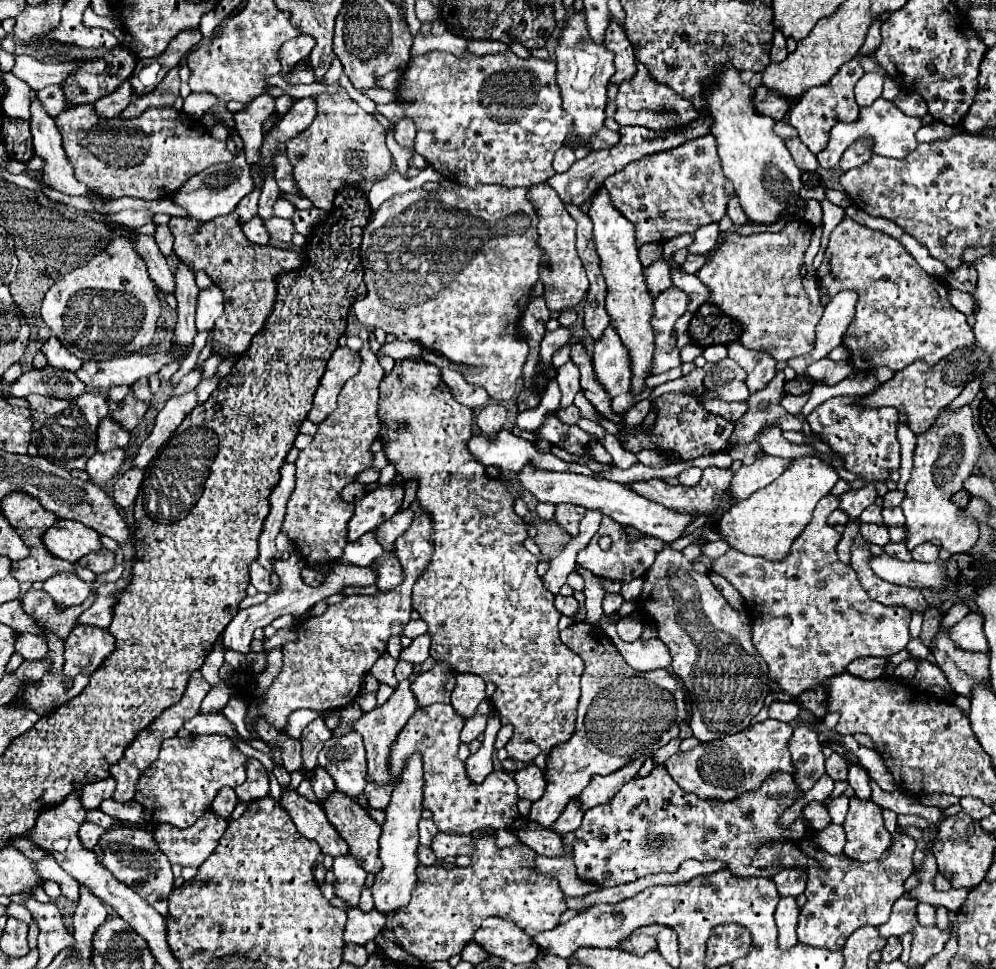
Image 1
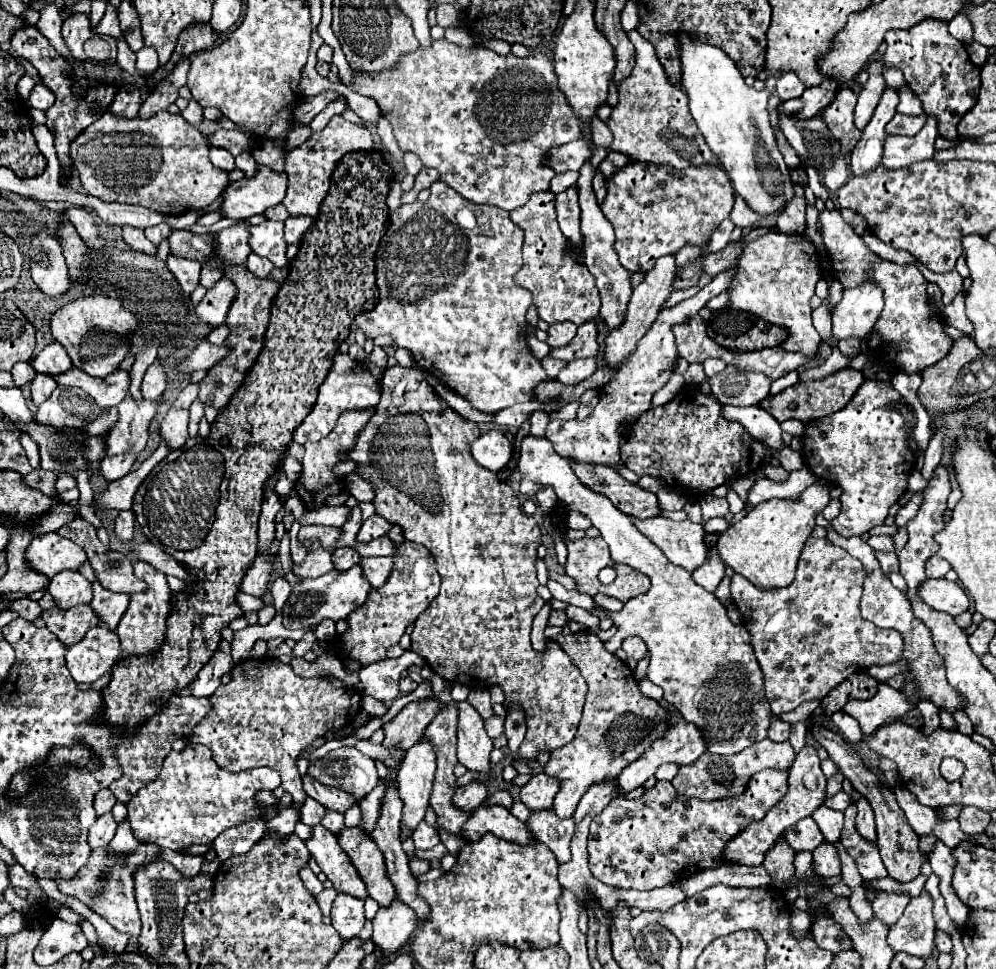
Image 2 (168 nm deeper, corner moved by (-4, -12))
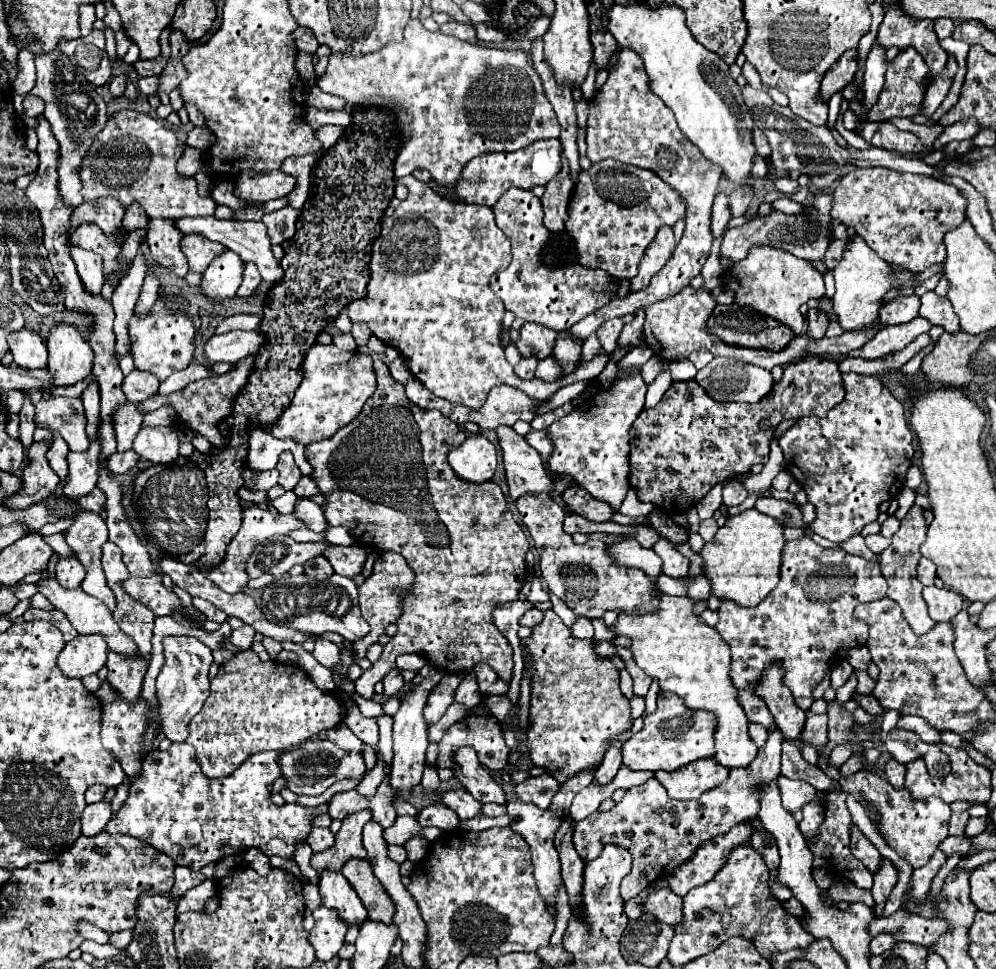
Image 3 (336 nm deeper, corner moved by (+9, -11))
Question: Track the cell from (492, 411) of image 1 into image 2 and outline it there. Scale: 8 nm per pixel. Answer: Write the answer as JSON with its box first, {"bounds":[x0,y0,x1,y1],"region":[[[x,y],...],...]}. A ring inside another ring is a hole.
{"bounds":[471,430,511,472],"region":[[[491,430],[471,444],[471,456],[475,458],[475,462],[491,472],[499,472],[501,468],[505,468],[511,460],[511,454],[511,442],[499,430]]]}

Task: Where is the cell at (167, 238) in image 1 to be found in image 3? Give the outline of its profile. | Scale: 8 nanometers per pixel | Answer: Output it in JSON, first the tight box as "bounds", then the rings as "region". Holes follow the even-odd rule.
{"bounds":[124,205,148,233],"region":[[[132,205],[132,207],[128,207],[126,209],[126,215],[124,215],[124,229],[126,229],[126,233],[132,233],[132,231],[136,231],[136,229],[148,229],[148,215],[144,213],[144,209],[140,209],[140,205]]]}

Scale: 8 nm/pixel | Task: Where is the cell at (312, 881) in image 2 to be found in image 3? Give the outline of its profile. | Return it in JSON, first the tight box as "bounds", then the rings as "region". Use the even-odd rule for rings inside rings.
{"bounds":[244,848,272,875],"region":[[[250,848],[244,855],[244,861],[248,867],[252,867],[259,875],[267,875],[272,869],[269,858],[259,849]]]}

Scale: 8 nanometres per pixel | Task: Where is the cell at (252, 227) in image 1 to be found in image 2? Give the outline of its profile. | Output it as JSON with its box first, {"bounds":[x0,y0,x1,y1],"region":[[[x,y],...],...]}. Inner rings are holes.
{"bounds":[245,254,273,278],"region":[[[249,254],[245,266],[247,266],[247,270],[249,270],[251,274],[255,274],[257,278],[267,278],[267,276],[271,274],[271,270],[273,270],[273,264],[271,264],[269,260],[257,256],[257,254]]]}

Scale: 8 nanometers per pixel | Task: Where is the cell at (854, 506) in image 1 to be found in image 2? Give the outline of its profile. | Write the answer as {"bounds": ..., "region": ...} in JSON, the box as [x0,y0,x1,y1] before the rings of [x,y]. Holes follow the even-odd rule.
{"bounds":[801,380,916,538],"region":[[[865,380],[843,410],[807,424],[801,440],[805,466],[821,482],[841,488],[841,512],[831,522],[837,534],[845,538],[861,536],[873,526],[883,524],[889,508],[905,494],[907,478],[915,466],[915,454],[907,444],[905,428],[915,428],[916,423],[913,408],[892,384]],[[895,402],[909,405],[913,418],[907,421],[901,412],[887,406]]]}

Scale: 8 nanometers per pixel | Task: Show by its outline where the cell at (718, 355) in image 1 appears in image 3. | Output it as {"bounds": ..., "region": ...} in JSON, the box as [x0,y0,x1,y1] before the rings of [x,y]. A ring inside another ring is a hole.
{"bounds":[688,351,712,369],"region":[[[694,351],[694,353],[690,353],[690,357],[688,357],[692,363],[694,363],[694,367],[696,369],[702,369],[704,365],[708,365],[710,361],[712,361],[712,353],[710,351]]]}

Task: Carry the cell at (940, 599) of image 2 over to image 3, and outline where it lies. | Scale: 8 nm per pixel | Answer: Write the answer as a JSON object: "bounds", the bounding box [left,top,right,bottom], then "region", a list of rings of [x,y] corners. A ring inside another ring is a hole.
{"bounds":[924,587,964,621],"region":[[[924,587],[924,601],[928,605],[928,613],[934,621],[950,621],[964,605],[964,599],[946,587]]]}

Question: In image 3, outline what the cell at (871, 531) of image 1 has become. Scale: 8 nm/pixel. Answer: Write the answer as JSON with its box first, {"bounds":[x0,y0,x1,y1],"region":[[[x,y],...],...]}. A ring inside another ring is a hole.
{"bounds":[866,533,890,553],"region":[[[876,533],[876,535],[868,535],[868,537],[866,537],[866,545],[868,545],[868,549],[872,549],[874,553],[882,553],[882,551],[890,545],[890,539],[886,539],[886,537],[882,537],[880,533]]]}

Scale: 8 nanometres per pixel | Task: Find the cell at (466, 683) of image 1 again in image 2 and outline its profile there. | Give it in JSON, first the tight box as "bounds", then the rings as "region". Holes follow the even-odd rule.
{"bounds":[457,702,493,774],"region":[[[459,702],[459,728],[457,728],[457,760],[459,764],[463,764],[467,770],[477,772],[477,774],[491,774],[491,750],[493,750],[493,742],[487,736],[485,728],[483,728],[483,718],[477,714],[477,710],[469,704],[469,702]]]}

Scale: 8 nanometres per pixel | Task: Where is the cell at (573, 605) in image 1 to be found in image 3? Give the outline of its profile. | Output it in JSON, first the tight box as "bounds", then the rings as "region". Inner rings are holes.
{"bounds":[520,609,544,627],"region":[[[530,609],[530,611],[526,611],[524,615],[522,615],[522,619],[520,619],[520,625],[526,625],[526,627],[536,627],[536,625],[540,625],[540,621],[544,619],[542,617],[544,613],[540,611],[540,609]]]}

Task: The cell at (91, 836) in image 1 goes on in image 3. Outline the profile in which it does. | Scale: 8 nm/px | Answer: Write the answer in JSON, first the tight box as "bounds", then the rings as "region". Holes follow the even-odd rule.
{"bounds":[82,801,110,837],"region":[[[100,801],[94,805],[86,805],[82,813],[82,835],[92,837],[94,833],[104,831],[108,821],[110,821],[110,803]]]}

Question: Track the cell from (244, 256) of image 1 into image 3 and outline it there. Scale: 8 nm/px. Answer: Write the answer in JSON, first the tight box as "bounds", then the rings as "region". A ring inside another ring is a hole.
{"bounds":[140,357,254,447],"region":[[[246,357],[244,361],[236,361],[234,363],[234,369],[230,369],[228,373],[224,375],[218,375],[218,377],[206,377],[206,379],[200,379],[200,381],[194,381],[190,385],[186,385],[184,389],[176,391],[176,393],[170,393],[168,397],[150,397],[146,399],[140,409],[144,409],[146,413],[162,407],[162,405],[172,405],[176,411],[178,411],[178,419],[176,419],[176,425],[182,427],[182,429],[194,429],[194,431],[200,431],[214,447],[222,447],[226,445],[226,439],[220,435],[218,431],[218,423],[228,417],[228,413],[232,411],[232,401],[234,397],[240,393],[240,389],[244,387],[250,371],[252,371],[252,363],[254,363],[254,357]]]}

